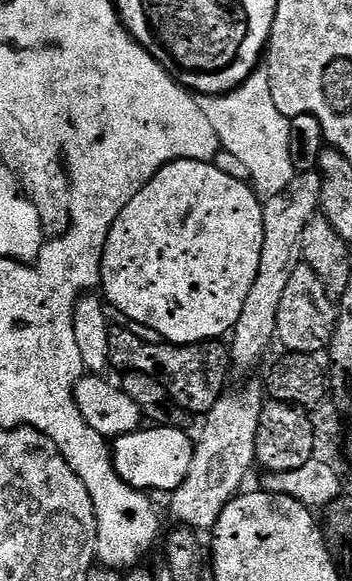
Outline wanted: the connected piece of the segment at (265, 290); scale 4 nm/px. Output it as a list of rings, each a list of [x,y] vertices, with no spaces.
[[[318,171],[296,174],[289,186],[281,190],[281,194],[269,198],[263,204],[261,266],[257,270],[253,290],[249,290],[249,298],[245,298],[245,306],[241,306],[241,318],[237,318],[229,340],[231,362],[236,369],[253,367],[262,358],[263,351],[270,346],[271,340],[273,344],[276,339],[275,323],[281,297],[285,295],[285,286],[289,286],[289,278],[293,278],[293,270],[297,270],[303,258],[301,234],[305,234],[305,226],[319,212],[319,177]]]

